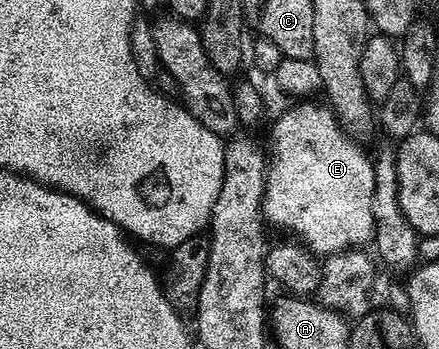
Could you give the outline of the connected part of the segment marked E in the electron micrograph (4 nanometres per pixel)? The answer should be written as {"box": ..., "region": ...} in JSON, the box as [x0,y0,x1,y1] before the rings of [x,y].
{"box":[264,101,374,257],"region":[[[298,101],[290,107],[278,120],[274,123],[274,163],[269,164],[268,174],[266,177],[266,193],[264,196],[264,215],[271,224],[283,223],[286,227],[291,227],[305,246],[309,247],[311,251],[317,253],[319,256],[325,257],[334,255],[337,251],[345,251],[347,249],[358,249],[363,245],[369,244],[374,238],[374,221],[372,213],[372,197],[373,197],[373,162],[369,154],[366,155],[349,139],[347,128],[339,122],[339,119],[331,111],[329,106],[312,103],[314,101]]]}

